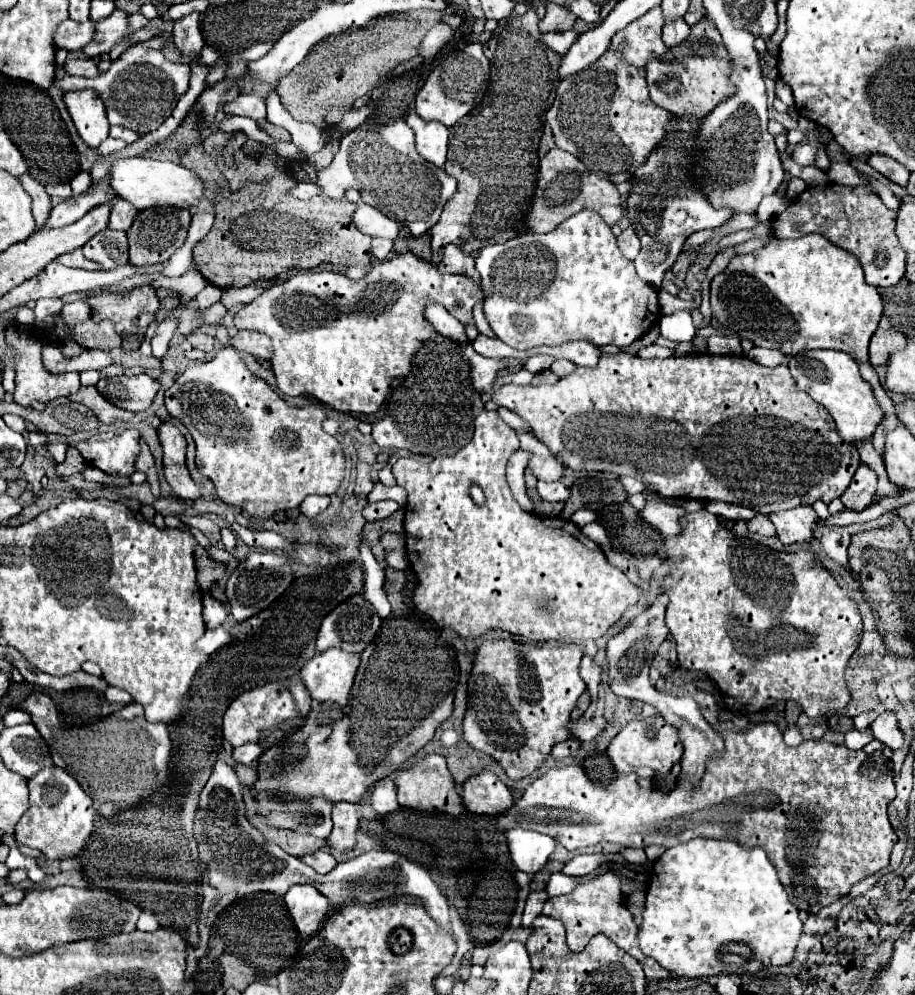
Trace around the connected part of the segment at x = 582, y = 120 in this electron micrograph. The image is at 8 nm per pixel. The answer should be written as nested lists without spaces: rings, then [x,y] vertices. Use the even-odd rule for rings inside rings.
[[[609,49],[591,67],[561,81],[547,117],[557,147],[573,153],[597,177],[623,183],[661,141],[671,113],[653,105],[641,69],[629,65],[621,51]],[[623,137],[627,137],[627,147]]]

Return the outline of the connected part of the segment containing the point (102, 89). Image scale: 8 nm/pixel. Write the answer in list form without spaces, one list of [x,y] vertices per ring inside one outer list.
[[[135,45],[123,51],[123,55],[111,63],[111,69],[95,79],[65,75],[63,79],[57,77],[55,83],[59,83],[59,87],[65,91],[95,89],[105,103],[111,125],[123,125],[137,131],[139,135],[145,135],[155,131],[173,113],[179,97],[189,89],[189,77],[189,65],[171,63],[163,57],[161,51]]]

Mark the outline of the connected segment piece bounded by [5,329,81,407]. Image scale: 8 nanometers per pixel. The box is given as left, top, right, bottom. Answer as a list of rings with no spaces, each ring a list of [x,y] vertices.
[[[7,329],[5,335],[7,343],[17,349],[17,377],[15,377],[15,393],[13,399],[17,405],[29,407],[31,401],[41,401],[41,403],[49,403],[51,399],[57,397],[67,397],[79,391],[81,383],[79,383],[79,373],[61,373],[61,375],[53,375],[49,371],[45,371],[41,357],[42,343],[33,337],[29,337],[25,331],[15,331],[15,329]]]

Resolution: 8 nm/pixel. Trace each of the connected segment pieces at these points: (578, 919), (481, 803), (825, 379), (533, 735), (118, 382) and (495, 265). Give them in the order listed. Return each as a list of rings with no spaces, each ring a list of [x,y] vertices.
[[[603,873],[597,877],[591,877],[583,883],[579,883],[569,895],[561,895],[561,897],[549,897],[543,913],[549,917],[555,917],[559,921],[563,921],[565,929],[567,929],[567,945],[571,951],[583,951],[585,945],[589,943],[589,939],[597,933],[605,933],[609,939],[613,939],[623,951],[627,951],[629,955],[633,955],[645,969],[647,979],[669,979],[669,971],[665,971],[663,967],[659,967],[653,959],[645,957],[637,945],[637,925],[631,919],[631,913],[627,911],[627,907],[623,905],[623,895],[621,895],[621,883],[619,877],[613,873]]]
[[[489,769],[469,775],[461,785],[461,799],[465,809],[481,815],[497,815],[513,805],[507,785]]]
[[[805,351],[799,355],[789,357],[789,369],[797,383],[797,387],[813,397],[819,405],[823,405],[837,425],[837,433],[849,441],[865,441],[873,435],[875,427],[879,425],[883,411],[877,405],[871,385],[861,379],[859,367],[855,361],[843,351]]]
[[[485,639],[475,649],[467,681],[467,713],[463,719],[465,741],[493,755],[511,779],[535,771],[553,745],[565,741],[569,713],[585,691],[579,675],[583,653],[577,645],[529,645],[511,639]]]
[[[123,375],[123,377],[99,379],[95,387],[109,403],[133,413],[147,409],[155,393],[159,391],[159,383],[149,375],[133,375],[133,377]]]
[[[581,211],[563,221],[551,233],[525,233],[507,243],[489,245],[475,257],[485,293],[483,311],[495,335],[515,349],[531,349],[539,345],[561,345],[567,341],[589,341],[593,345],[627,347],[645,335],[659,319],[659,289],[641,281],[629,259],[625,259],[615,243],[611,227],[595,211]]]

